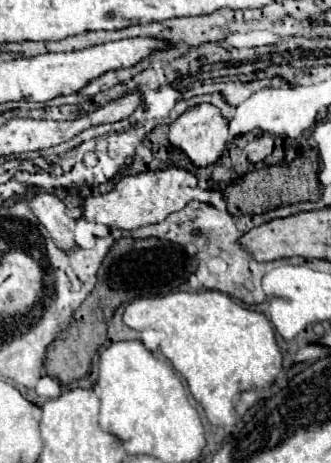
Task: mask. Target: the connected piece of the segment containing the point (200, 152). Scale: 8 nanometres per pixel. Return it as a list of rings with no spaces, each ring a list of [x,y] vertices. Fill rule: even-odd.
[[[200,104],[184,112],[180,118],[176,118],[170,124],[168,140],[174,150],[180,150],[194,166],[206,168],[216,164],[222,158],[222,152],[228,142],[228,122],[222,118],[220,110],[212,104]]]

